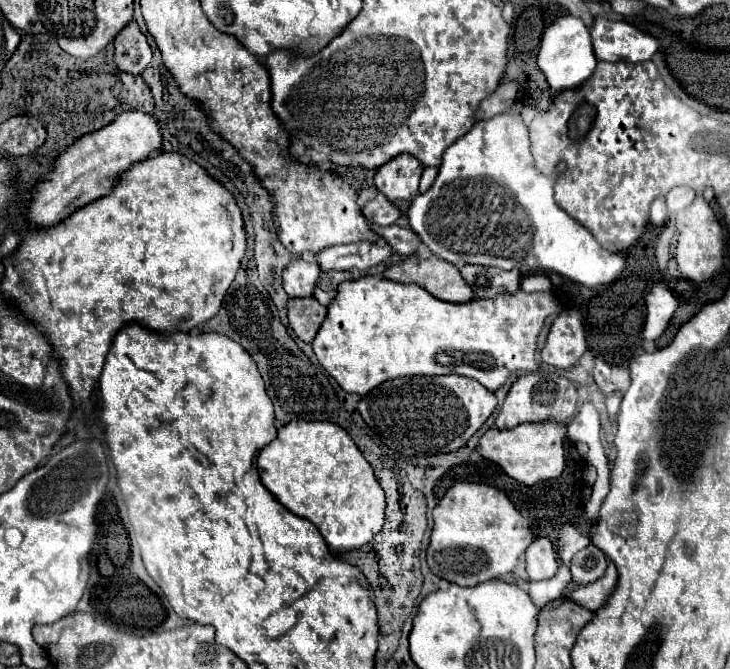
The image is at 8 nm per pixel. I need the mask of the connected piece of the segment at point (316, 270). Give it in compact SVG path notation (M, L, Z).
M295 259L283 271L283 289L287 291L289 297L311 297L319 275L321 275L319 263Z

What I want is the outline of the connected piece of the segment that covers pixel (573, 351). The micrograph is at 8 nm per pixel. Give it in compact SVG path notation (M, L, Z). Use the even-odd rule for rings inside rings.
M577 309L561 311L553 323L547 343L543 347L543 353L541 353L543 363L569 371L581 359L581 355L587 351L583 331L585 331L583 317Z

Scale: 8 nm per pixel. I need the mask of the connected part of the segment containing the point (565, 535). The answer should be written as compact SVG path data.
M563 525L561 531L559 531L559 557L561 557L561 563L571 567L571 559L583 549L587 547L591 541L589 541L589 535L583 535L581 531L577 531L573 525Z

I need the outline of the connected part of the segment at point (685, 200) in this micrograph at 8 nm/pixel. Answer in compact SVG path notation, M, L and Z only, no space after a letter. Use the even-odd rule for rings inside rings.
M675 187L669 195L667 195L667 209L669 213L677 213L685 207L689 207L695 199L695 193L689 187Z

